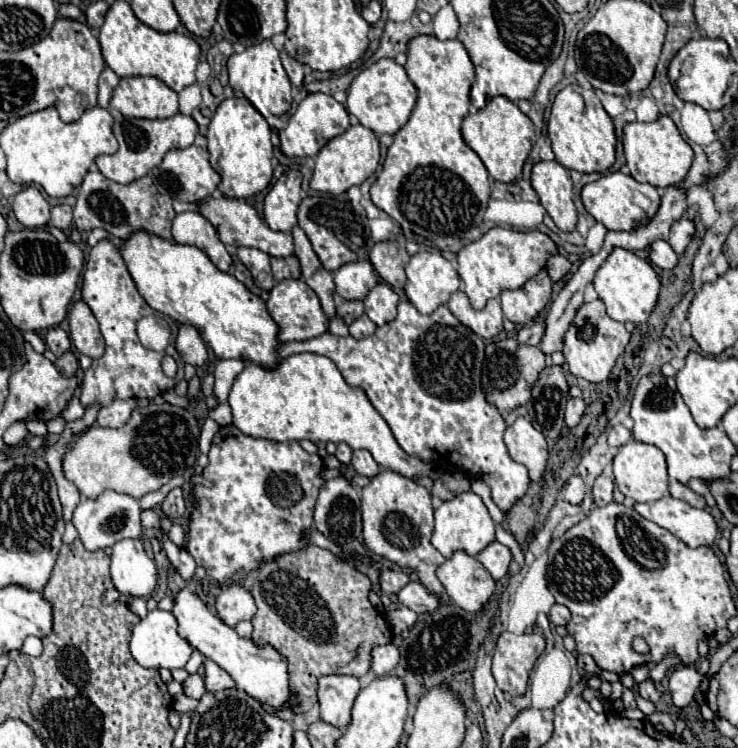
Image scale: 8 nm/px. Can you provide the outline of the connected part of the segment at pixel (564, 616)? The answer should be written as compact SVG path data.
M553 604L549 610L549 620L555 626L565 626L567 620L571 620L571 612L567 612L567 608L563 608L561 604Z

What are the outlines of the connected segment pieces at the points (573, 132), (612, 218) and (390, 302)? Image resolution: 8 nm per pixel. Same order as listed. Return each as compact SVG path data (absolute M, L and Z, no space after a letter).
M579 84L565 86L553 100L547 126L555 160L567 170L577 170L585 174L605 172L615 162L615 126L611 116L603 110L599 98L591 90L583 90Z
M607 172L603 174L599 180L591 182L591 184L585 184L583 190L581 190L581 200L585 204L585 210L597 220L601 222L607 230L615 230L615 232L631 232L633 228L645 224L647 220L647 214L635 206L631 202L631 194L633 190L639 190L641 194L645 194L647 198L653 200L653 204L659 204L659 194L657 190L651 186L651 184L639 184L637 180L633 180L629 174L623 174L623 172Z
M379 282L365 298L365 314L377 326L383 326L385 322L391 322L395 318L397 302L399 302L399 296L395 294L395 290L389 284Z

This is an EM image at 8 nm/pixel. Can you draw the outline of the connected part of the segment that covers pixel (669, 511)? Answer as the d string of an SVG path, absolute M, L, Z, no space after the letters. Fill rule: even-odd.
M663 496L661 500L647 504L635 504L635 510L643 518L669 530L689 548L713 546L719 534L719 528L707 510L693 508L691 504L673 496Z

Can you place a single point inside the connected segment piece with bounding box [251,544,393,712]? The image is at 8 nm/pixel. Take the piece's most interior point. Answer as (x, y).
(312, 607)

